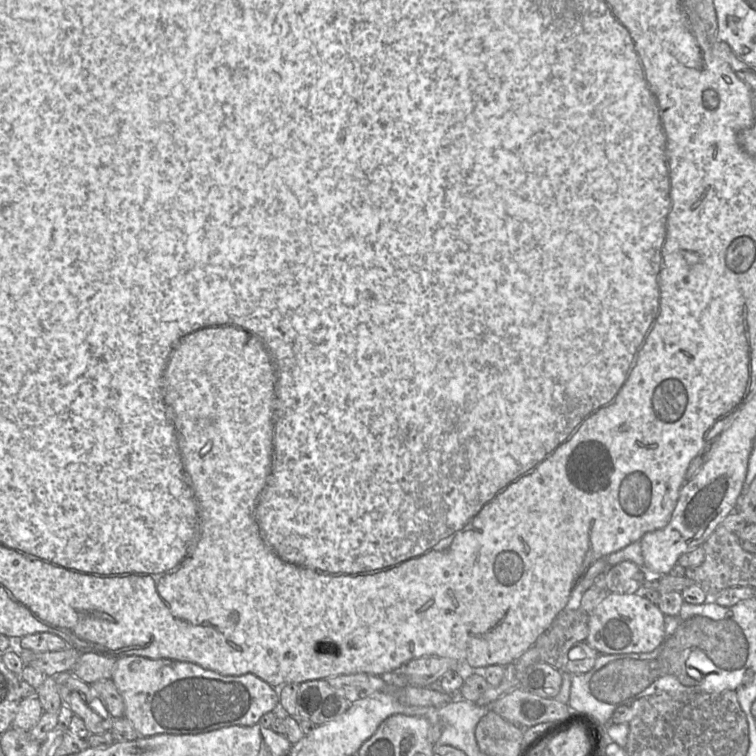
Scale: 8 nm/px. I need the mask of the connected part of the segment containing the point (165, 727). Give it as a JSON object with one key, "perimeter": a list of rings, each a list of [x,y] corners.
{"perimeter":[[[141,656],[117,658],[112,681],[125,704],[125,718],[141,737],[158,734],[198,735],[230,726],[253,726],[267,712],[279,710],[279,691],[252,673],[225,676],[195,663]]]}

